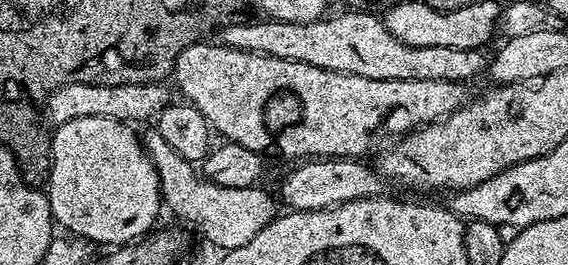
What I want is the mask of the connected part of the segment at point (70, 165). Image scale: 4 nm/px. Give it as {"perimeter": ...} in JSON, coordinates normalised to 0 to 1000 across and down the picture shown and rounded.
{"perimeter":[[[155,442],[125,449],[99,475],[92,506],[93,630],[83,740],[93,800],[93,830],[127,891],[144,898],[158,917],[173,909],[190,932],[218,932],[264,875],[262,819],[285,800],[283,694],[276,638],[255,570],[246,513],[232,502],[229,475],[217,457],[192,457],[185,442]]]}

